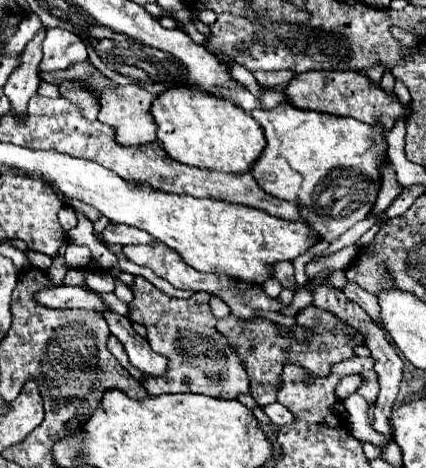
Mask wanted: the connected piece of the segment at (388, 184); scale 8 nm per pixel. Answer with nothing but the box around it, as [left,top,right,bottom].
[373,162,401,214]

